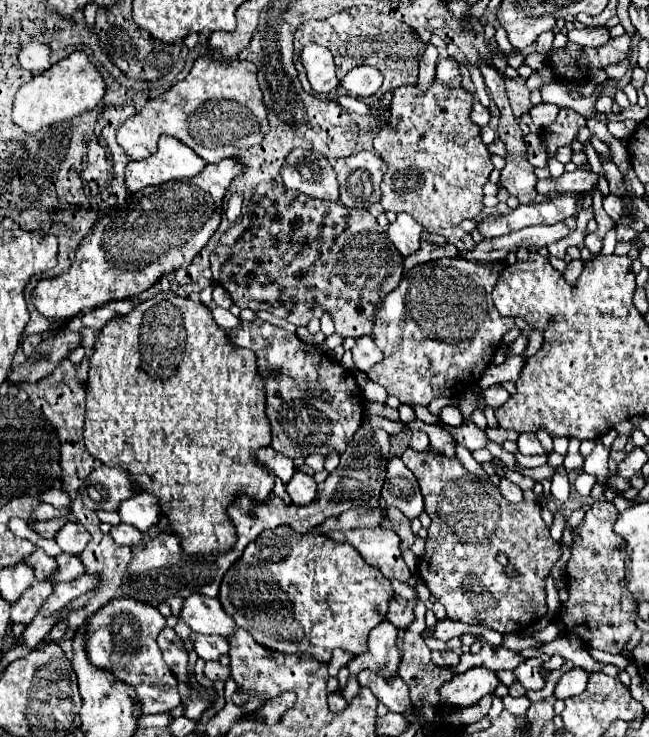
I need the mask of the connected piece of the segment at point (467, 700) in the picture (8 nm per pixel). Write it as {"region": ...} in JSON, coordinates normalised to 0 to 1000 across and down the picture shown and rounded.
{"region":[[[730,905],[721,913],[700,916],[690,927],[678,932],[678,946],[684,957],[693,959],[724,959],[733,951],[740,951],[746,943],[761,940],[761,935],[770,929],[764,913],[752,908]]]}

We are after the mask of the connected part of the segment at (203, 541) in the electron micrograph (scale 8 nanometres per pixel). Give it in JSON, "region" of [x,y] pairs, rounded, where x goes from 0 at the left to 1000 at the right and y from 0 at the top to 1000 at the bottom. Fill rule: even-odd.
{"region":[[[243,398],[240,406],[228,406],[225,411],[206,417],[194,430],[173,433],[166,441],[157,444],[154,457],[148,460],[145,479],[139,484],[139,506],[133,520],[133,571],[129,571],[129,601],[136,615],[157,626],[166,634],[188,634],[200,642],[200,653],[206,655],[210,669],[231,669],[247,682],[247,696],[259,704],[262,720],[277,731],[277,742],[287,753],[320,753],[320,750],[348,750],[357,745],[364,734],[364,718],[357,704],[351,701],[351,688],[373,672],[382,669],[394,682],[413,677],[422,661],[425,645],[407,631],[394,628],[394,609],[416,604],[416,579],[413,569],[407,566],[407,517],[394,506],[394,484],[382,474],[357,474],[351,468],[351,457],[342,449],[317,414],[308,408],[280,406],[268,398]]]}

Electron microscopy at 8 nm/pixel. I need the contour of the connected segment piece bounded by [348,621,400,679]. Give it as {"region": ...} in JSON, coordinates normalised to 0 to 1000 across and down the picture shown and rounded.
{"region":[[[589,843],[586,848],[579,848],[579,853],[573,853],[567,864],[567,883],[549,889],[536,900],[539,913],[552,916],[555,910],[570,908],[595,921],[610,919],[616,900],[616,881],[610,875],[610,864],[613,864],[613,853],[604,845]]]}

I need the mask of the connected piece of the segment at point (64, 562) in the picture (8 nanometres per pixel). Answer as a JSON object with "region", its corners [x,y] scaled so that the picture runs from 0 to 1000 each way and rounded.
{"region":[[[92,750],[92,753],[86,753],[86,764],[89,764],[89,772],[77,786],[83,794],[92,788],[111,788],[111,786],[129,780],[129,767],[123,767],[123,758],[114,753]]]}

